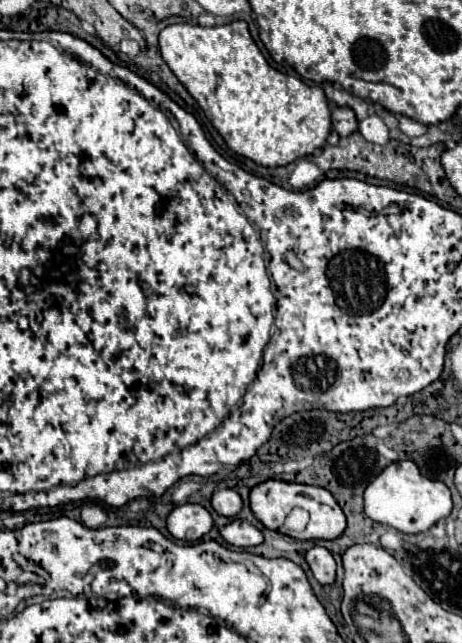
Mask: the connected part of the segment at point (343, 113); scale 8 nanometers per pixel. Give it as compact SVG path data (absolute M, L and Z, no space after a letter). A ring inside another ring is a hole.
M336 107L332 111L332 129L340 137L348 137L358 129L358 119L350 107Z

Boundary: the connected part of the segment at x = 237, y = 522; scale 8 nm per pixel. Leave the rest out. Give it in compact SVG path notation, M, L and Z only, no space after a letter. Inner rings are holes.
M234 519L232 523L224 525L220 529L220 535L224 537L226 543L230 543L234 547L242 547L242 549L260 545L264 541L262 533L254 525L250 525L248 521L244 521L244 519Z

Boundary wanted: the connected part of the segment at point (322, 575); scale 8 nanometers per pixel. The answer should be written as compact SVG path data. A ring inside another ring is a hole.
M312 547L306 553L306 561L320 585L332 585L336 579L336 561L324 547Z

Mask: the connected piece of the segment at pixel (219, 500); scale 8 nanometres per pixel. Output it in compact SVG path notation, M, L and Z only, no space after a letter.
M218 489L212 495L212 507L218 515L236 517L242 509L242 497L234 489Z

